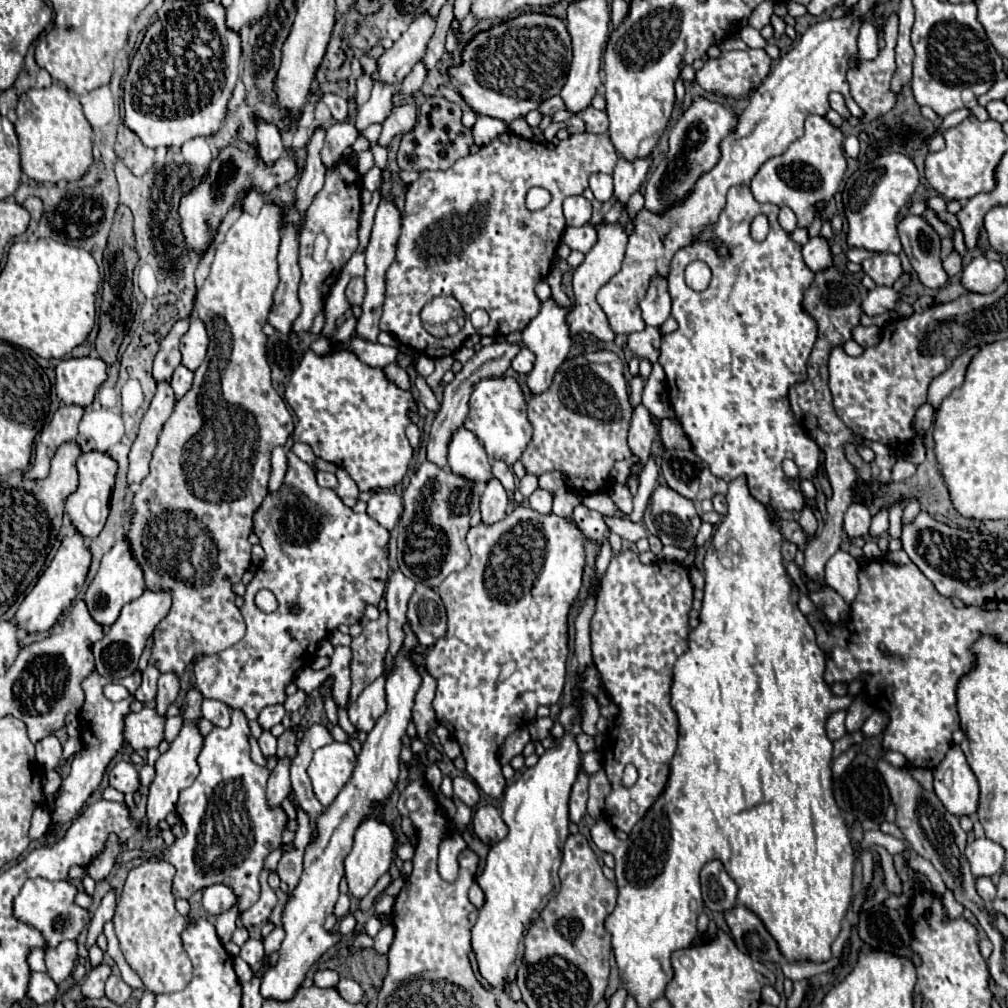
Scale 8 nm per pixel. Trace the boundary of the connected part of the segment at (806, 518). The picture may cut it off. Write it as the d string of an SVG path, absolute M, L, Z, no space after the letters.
M804 506L798 522L800 522L802 530L806 530L806 534L810 534L810 536L816 534L816 516L814 516L814 512L812 512L810 506Z

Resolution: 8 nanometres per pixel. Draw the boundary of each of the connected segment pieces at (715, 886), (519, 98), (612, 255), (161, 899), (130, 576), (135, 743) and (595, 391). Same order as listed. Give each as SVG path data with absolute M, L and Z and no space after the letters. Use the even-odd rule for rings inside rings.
M718 860L708 862L702 868L700 884L702 884L704 904L712 912L728 912L728 910L732 910L736 906L738 886L724 872L724 868L722 868L722 864Z
M524 12L512 20L502 20L500 24L482 30L474 38L470 38L462 48L460 64L450 66L448 74L454 90L458 90L464 102L476 114L498 118L510 124L514 118L526 116L530 110L536 110L544 100L560 94L570 68L570 58L572 58L572 42L564 20L546 12Z
M600 222L596 226L596 230L598 230L596 244L590 248L584 262L574 270L574 280L572 280L574 304L570 308L570 314L566 314L566 324L570 326L570 336L572 338L578 336L580 332L588 332L590 336L594 336L602 342L612 342L616 334L612 334L612 330L608 326L608 318L596 302L596 292L600 290L602 284L606 284L620 270L624 250L626 250L626 242L628 242L628 234L626 234L624 224L620 224L620 222L612 222L612 224L610 222Z
M144 860L130 870L114 914L120 950L130 968L144 982L146 990L152 990L154 994L182 990L192 978L192 964L182 946L182 930L186 930L188 920L174 908L172 878L174 866L168 862Z
M126 540L118 542L110 552L104 554L102 564L98 568L96 578L92 580L92 584L86 590L86 606L90 610L90 616L104 628L112 626L122 610L122 606L126 606L126 602L132 602L134 598L138 598L138 594L142 594L144 590L144 576L142 570L136 566L136 562L132 560L130 548L126 544Z
M142 708L140 712L130 712L124 718L124 742L134 750L156 748L164 738L164 718L156 714L154 708Z
M608 350L566 358L552 386L528 400L528 418L534 432L522 454L526 472L540 476L546 470L560 470L566 474L566 484L580 496L604 490L612 464L630 456L626 436L632 408L620 358Z

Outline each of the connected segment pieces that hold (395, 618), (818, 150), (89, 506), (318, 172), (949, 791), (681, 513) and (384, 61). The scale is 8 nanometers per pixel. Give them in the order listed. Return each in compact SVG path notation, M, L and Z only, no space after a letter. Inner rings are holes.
M400 570L392 572L388 578L388 586L384 592L386 598L386 612L388 612L388 636L390 636L390 646L386 652L386 670L390 670L390 658L398 654L398 646L402 646L404 638L404 626L406 626L406 604L410 596L414 594L416 584L406 578Z
M808 116L804 126L804 136L794 140L790 148L766 160L758 174L750 182L750 190L758 202L772 202L776 206L788 206L798 218L798 228L808 228L818 216L816 204L828 204L848 168L844 154L844 134L840 128L832 126L824 116Z
M92 450L92 452L82 452L78 456L76 468L78 468L78 474L80 474L80 484L78 484L78 490L68 496L66 512L68 512L70 520L72 520L72 524L76 526L76 530L82 536L92 538L92 536L100 534L100 530L104 528L104 522L108 518L110 494L112 494L112 488L114 488L114 478L116 478L118 462L112 456L108 456L106 452Z
M316 128L314 134L310 136L308 144L306 144L306 168L302 172L302 178L300 178L300 184L296 186L296 198L298 198L298 210L300 210L300 226L304 224L304 214L306 214L306 208L310 206L314 194L322 188L324 184L324 172L326 172L326 166L322 164L322 158L320 158L320 152L322 152L322 146L324 146L324 136L326 136L326 130L324 128Z
M952 746L942 760L942 764L934 768L933 789L944 808L954 816L974 816L978 810L978 780L970 770L960 746ZM944 770L952 772L952 786L944 786L942 774Z
M660 484L648 500L644 524L650 534L662 540L662 544L690 548L700 528L700 516L688 498L670 490L670 486Z
M430 14L416 18L408 30L394 42L392 48L388 48L378 58L378 72L374 74L374 80L378 82L390 82L392 86L400 84L404 76L412 70L416 62L424 56L426 44L436 28L436 22Z

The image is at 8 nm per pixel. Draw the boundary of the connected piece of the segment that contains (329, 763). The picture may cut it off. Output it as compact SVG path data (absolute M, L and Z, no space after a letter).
M332 742L314 752L314 758L308 766L308 776L322 806L330 806L330 802L334 802L338 792L352 778L354 766L356 754L348 744Z

